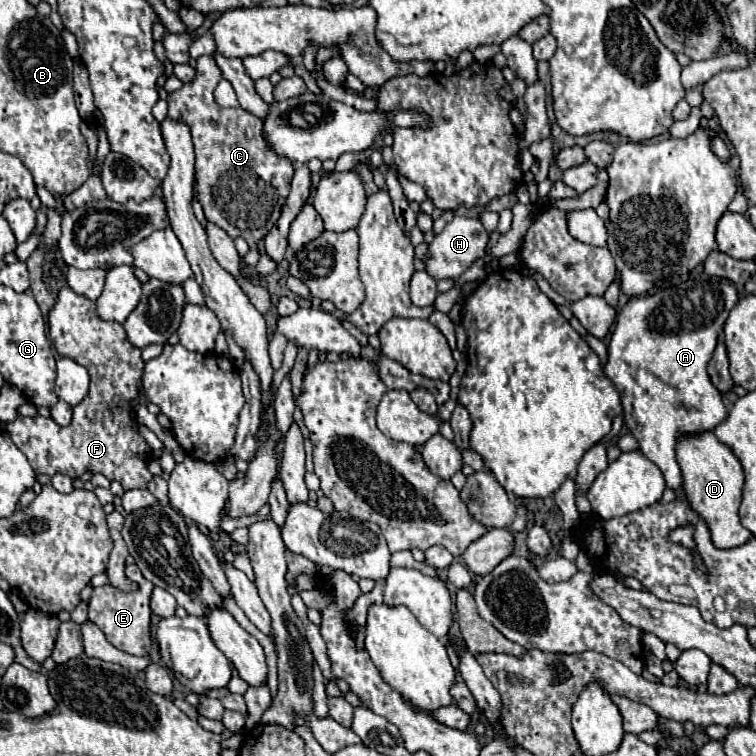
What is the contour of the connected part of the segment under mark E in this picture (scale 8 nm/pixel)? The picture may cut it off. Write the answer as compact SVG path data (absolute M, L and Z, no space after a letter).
M136 564L126 566L126 576L134 582L138 582L138 590L124 594L120 590L116 590L114 586L106 584L100 588L92 590L92 598L88 602L88 620L94 622L104 636L108 638L110 644L114 644L118 650L132 654L132 656L146 656L150 652L150 594L154 590L154 584L150 584L150 580L146 580L142 576L142 572L138 570Z

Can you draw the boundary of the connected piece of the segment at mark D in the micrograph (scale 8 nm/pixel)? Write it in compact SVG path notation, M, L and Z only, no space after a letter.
M702 432L696 436L680 438L676 446L676 456L684 474L684 490L688 496L688 504L708 524L712 544L716 548L736 548L748 542L752 534L740 524L738 516L744 472L732 450L726 444L718 442L718 438L712 432Z

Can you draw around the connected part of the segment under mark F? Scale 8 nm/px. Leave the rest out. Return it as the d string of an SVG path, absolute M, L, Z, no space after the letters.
M70 286L58 290L56 302L48 314L48 326L58 354L72 358L88 370L90 392L74 408L72 424L66 428L42 416L18 416L14 422L8 422L6 432L12 442L26 454L36 474L54 476L56 472L66 472L70 478L78 478L90 470L104 474L108 480L118 480L124 490L146 488L152 478L146 466L150 446L138 434L130 406L130 400L138 396L138 388L142 386L144 360L140 358L140 350L128 342L122 324L102 320L96 314L94 302L76 294Z

